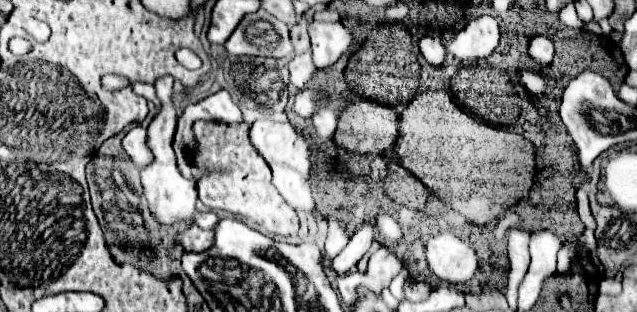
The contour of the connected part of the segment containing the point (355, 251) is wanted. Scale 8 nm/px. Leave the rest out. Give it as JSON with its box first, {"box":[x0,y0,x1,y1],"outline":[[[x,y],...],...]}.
{"box":[330,223,374,275],"outline":[[[368,223],[364,225],[362,229],[358,229],[352,239],[348,241],[348,245],[332,259],[330,263],[330,269],[336,273],[336,275],[342,275],[346,271],[350,271],[352,267],[358,265],[358,261],[362,259],[362,255],[368,251],[368,247],[372,245],[374,241],[374,225]]]}

